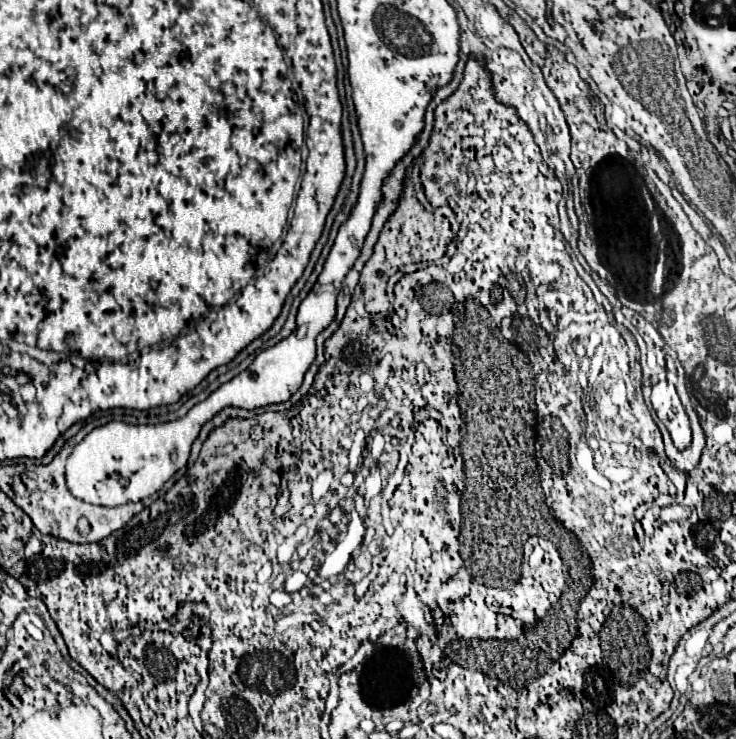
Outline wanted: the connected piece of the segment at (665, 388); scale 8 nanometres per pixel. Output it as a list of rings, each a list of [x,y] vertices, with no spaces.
[[[660,380],[652,386],[652,408],[662,424],[668,428],[674,444],[682,450],[682,446],[690,444],[690,422],[684,412],[684,406],[676,394],[676,388],[666,380]]]

